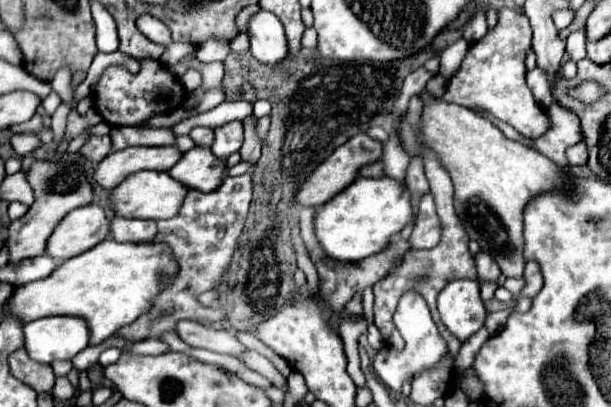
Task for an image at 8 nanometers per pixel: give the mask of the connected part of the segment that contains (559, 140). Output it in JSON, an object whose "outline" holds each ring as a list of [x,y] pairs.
{"outline":[[[550,103],[546,115],[550,120],[550,129],[542,137],[534,139],[534,147],[554,163],[568,167],[564,153],[568,147],[582,141],[580,121],[574,113],[560,107],[558,103]]]}

